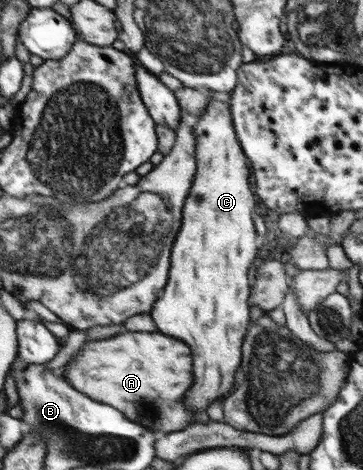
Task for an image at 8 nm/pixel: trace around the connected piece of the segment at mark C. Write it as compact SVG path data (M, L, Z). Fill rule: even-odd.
M212 98L194 125L196 132L196 180L182 209L181 232L177 244L172 245L170 257L170 279L162 290L162 297L149 314L158 331L186 341L194 349L194 385L190 387L190 397L186 405L194 415L206 411L206 407L218 399L226 397L234 383L234 371L240 365L240 349L244 335L250 325L248 317L248 297L250 283L248 271L258 253L256 229L252 223L252 209L256 205L254 195L248 185L248 165L242 147L234 135L233 117L230 117L228 103Z

